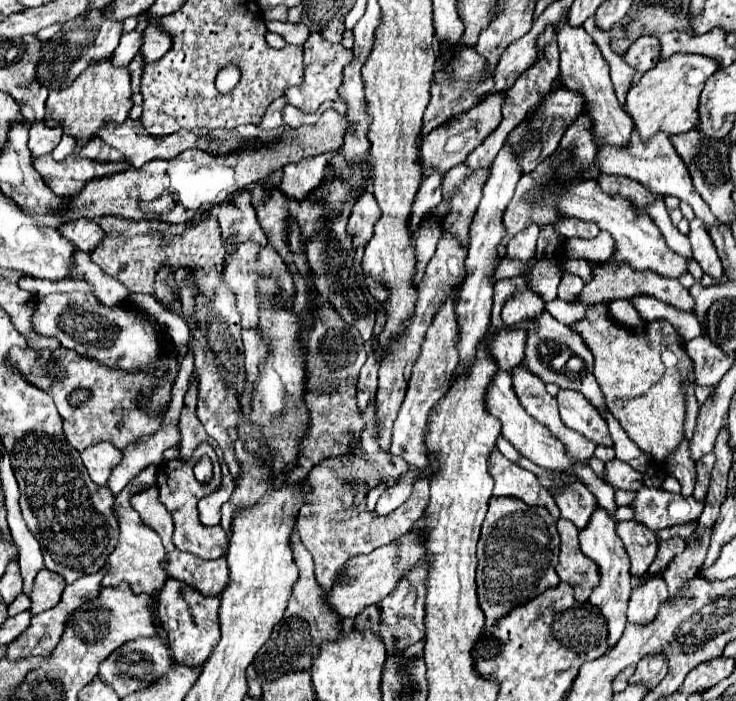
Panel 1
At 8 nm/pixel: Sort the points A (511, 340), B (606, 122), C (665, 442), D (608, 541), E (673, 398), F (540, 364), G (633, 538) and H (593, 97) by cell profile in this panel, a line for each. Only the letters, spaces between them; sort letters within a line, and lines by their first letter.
A
B H
C E
D
F
G

